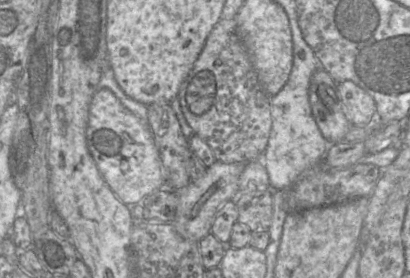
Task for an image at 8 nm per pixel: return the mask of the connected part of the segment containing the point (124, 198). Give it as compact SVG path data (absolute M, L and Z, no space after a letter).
M107 88L97 89L92 97L86 141L101 176L125 205L134 206L166 183L165 170L149 124L123 106Z

